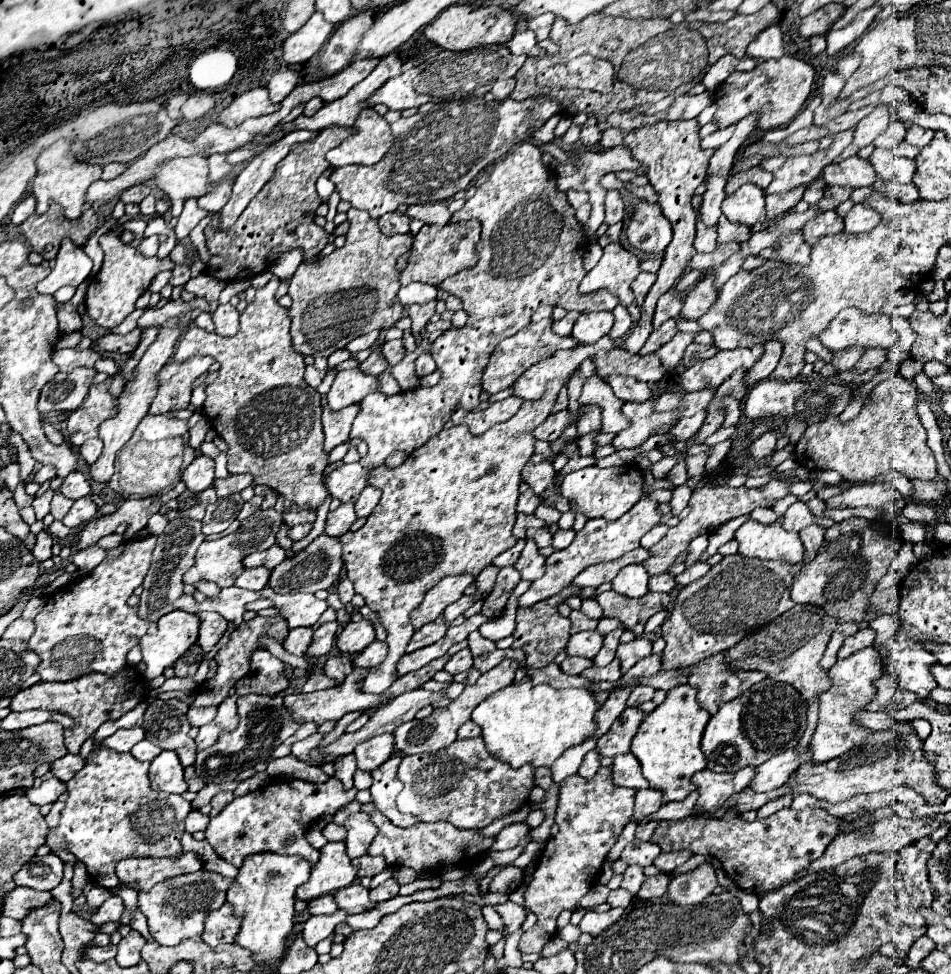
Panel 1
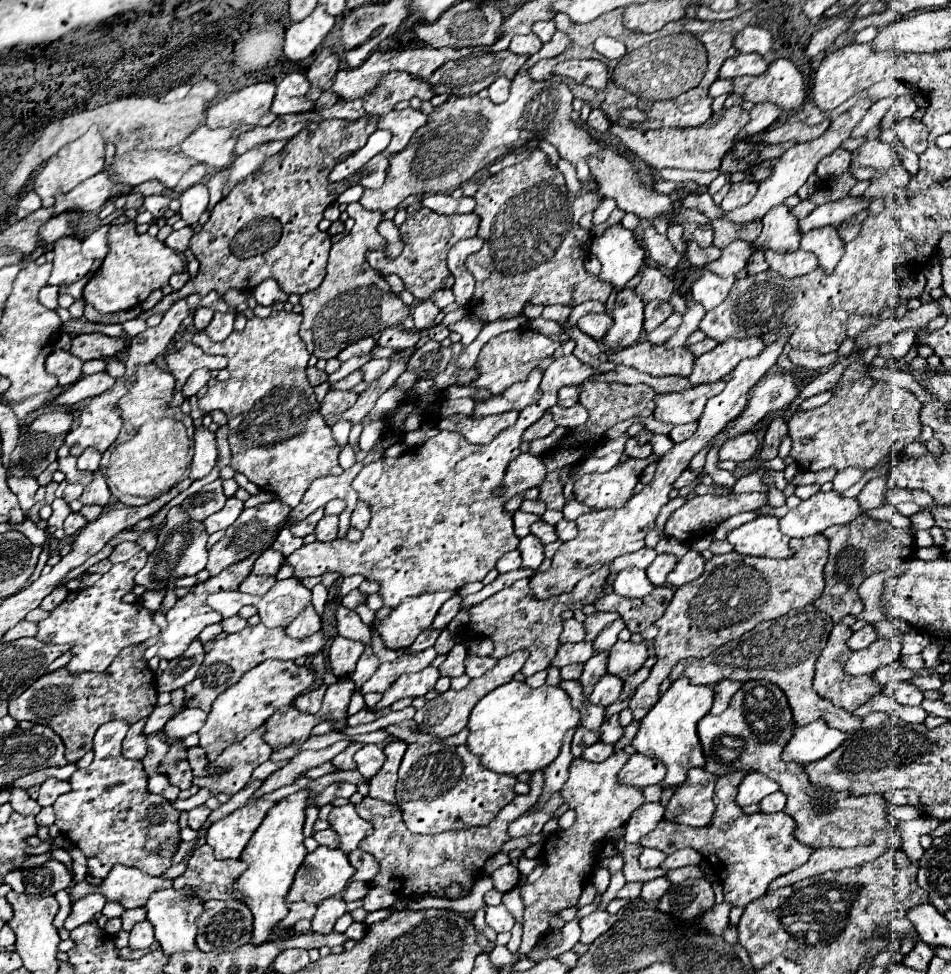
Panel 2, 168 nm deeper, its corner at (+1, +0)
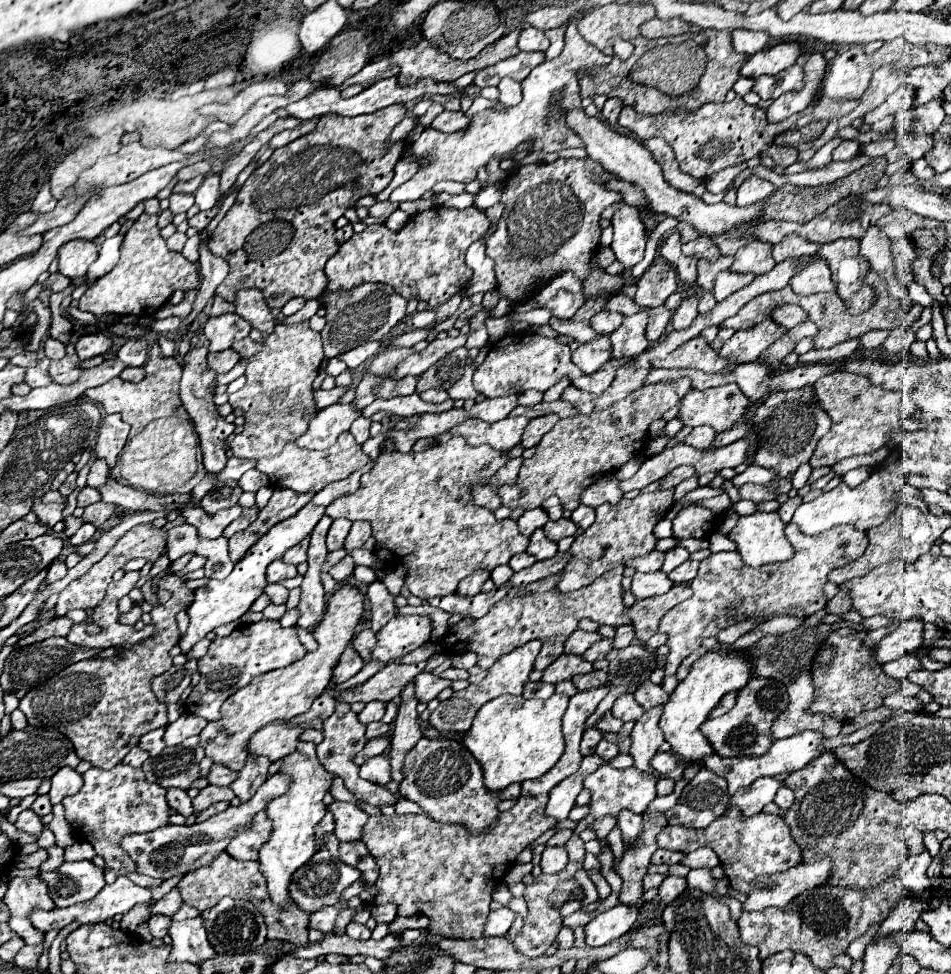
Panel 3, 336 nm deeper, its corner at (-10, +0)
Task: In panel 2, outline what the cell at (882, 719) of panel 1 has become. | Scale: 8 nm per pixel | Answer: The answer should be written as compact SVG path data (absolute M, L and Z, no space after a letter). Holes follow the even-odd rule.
M807 604L803 608L797 608L777 620L767 620L757 624L753 630L745 632L741 638L717 648L705 658L685 658L681 660L669 680L675 682L681 676L687 676L693 684L715 684L719 680L753 680L753 678L763 678L771 680L777 686L783 688L787 694L791 708L793 708L793 718L797 720L797 726L805 726L813 720L825 718L829 726L841 728L845 732L857 732L861 730L863 718L847 712L845 708L833 706L829 700L821 698L813 690L813 676L815 676L815 662L825 648L827 636L833 628L833 622L829 614L817 610L813 604Z

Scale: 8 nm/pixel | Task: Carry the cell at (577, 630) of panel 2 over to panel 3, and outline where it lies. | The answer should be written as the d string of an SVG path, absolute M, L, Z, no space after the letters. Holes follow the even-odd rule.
M576 630L564 644L564 654L576 654L576 656L582 656L592 644L596 644L602 636L598 632L590 634L590 632L584 632L584 630Z

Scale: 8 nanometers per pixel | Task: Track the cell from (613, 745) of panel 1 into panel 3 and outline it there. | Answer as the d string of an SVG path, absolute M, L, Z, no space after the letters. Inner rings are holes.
M606 712L598 722L596 722L596 728L602 730L602 732L618 732L622 728L622 722L616 720L610 712Z

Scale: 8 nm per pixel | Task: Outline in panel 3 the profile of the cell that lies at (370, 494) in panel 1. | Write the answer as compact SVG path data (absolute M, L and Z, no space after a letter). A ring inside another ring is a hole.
M354 522L350 528L350 534L346 536L346 544L344 550L354 550L354 548L362 548L362 544L372 536L372 528L368 522Z

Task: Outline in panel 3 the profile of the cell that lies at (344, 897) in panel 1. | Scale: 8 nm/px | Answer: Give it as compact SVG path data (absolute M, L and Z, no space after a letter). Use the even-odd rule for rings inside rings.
M328 906L328 908L322 908L314 914L310 914L310 920L308 920L308 928L316 928L324 934L332 932L334 930L334 920L338 916L338 908L336 906Z

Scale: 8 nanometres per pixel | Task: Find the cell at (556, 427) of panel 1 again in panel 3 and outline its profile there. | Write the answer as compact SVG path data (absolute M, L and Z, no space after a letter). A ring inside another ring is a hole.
M554 414L540 416L540 418L532 418L532 420L528 422L526 430L524 430L524 436L522 436L522 442L520 442L520 444L522 444L524 448L536 446L536 444L542 440L542 436L554 428L554 424L556 424L558 420L560 420L560 418L556 418Z

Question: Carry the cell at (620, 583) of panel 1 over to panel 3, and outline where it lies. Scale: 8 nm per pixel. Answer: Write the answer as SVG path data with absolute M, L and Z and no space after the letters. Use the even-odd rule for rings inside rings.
M636 572L632 578L632 594L634 598L652 598L658 594L666 594L674 584L664 572L652 572L652 574L640 574Z

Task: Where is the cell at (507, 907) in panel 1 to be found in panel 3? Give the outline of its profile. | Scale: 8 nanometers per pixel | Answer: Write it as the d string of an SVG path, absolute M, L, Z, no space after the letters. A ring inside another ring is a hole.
M500 908L488 914L486 926L484 926L484 938L492 938L492 936L504 936L508 932L508 928L514 922L514 912L510 908Z

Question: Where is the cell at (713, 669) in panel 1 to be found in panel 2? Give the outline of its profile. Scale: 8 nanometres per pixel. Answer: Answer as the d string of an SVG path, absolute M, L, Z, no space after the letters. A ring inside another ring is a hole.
M721 680L717 684L713 684L713 692L715 692L715 702L713 702L713 708L711 708L711 714L721 714L727 706L729 706L729 700L733 698L733 694L743 686L743 682L737 682L737 680Z

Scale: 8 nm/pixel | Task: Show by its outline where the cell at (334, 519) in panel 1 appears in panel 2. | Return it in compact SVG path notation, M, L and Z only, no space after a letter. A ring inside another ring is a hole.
M323 516L315 528L315 534L317 534L317 540L319 542L329 542L329 540L335 540L337 538L337 522L339 518L337 516Z

